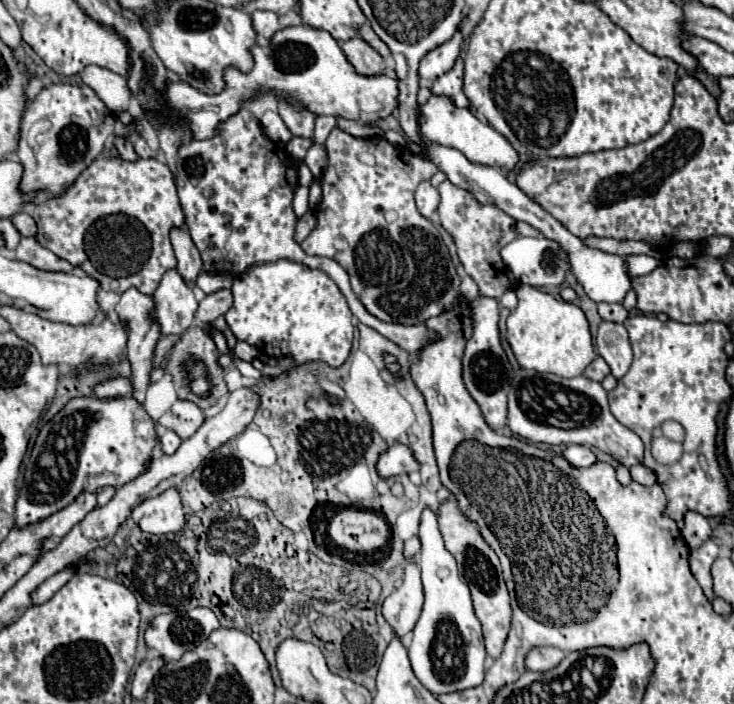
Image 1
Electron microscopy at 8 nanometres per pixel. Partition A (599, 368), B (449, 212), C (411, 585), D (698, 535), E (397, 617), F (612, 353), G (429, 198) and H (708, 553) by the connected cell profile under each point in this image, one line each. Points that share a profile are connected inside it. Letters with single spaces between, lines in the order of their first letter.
A
B
C E
D
F
G
H

